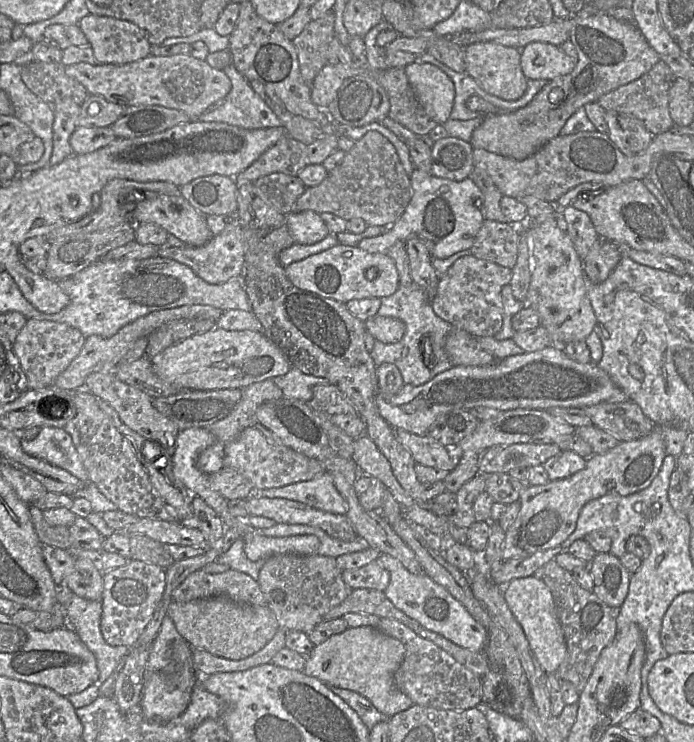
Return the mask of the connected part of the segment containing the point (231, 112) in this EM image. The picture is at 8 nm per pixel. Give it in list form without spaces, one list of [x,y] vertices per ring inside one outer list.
[[[234,64],[225,67],[223,72],[232,84],[229,94],[199,117],[198,121],[226,123],[243,129],[283,126],[281,120],[253,90]]]

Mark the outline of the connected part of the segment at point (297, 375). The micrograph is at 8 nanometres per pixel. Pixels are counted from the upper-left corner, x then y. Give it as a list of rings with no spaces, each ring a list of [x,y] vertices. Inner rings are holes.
[[[295,366],[284,375],[272,378],[273,382],[282,390],[283,397],[309,402],[313,397],[315,385],[325,385],[329,381],[322,377],[312,377]]]

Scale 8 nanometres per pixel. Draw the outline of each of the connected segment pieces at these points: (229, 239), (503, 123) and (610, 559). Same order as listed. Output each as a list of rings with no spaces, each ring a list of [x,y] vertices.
[[[237,213],[227,224],[225,229],[214,236],[208,243],[192,247],[183,245],[181,247],[160,246],[157,255],[168,258],[190,267],[200,278],[210,284],[221,284],[231,278],[243,275],[246,254],[246,240],[243,228],[237,217]]]
[[[609,14],[571,15],[569,18],[569,41],[578,53],[573,71],[551,80],[525,107],[486,116],[473,131],[470,140],[473,148],[516,160],[526,159],[560,135],[566,121],[579,108],[597,102],[606,93],[638,79],[660,61],[658,53],[633,21],[619,20]]]
[[[610,552],[597,553],[588,570],[594,580],[593,592],[607,605],[620,608],[628,595],[631,578],[620,559]]]

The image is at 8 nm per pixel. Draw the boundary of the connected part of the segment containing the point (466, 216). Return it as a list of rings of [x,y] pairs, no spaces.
[[[415,169],[410,174],[413,195],[403,215],[383,234],[361,240],[358,247],[368,252],[386,253],[397,242],[416,236],[429,250],[432,258],[444,259],[470,249],[485,220],[479,208],[483,194],[470,178],[453,181]]]

